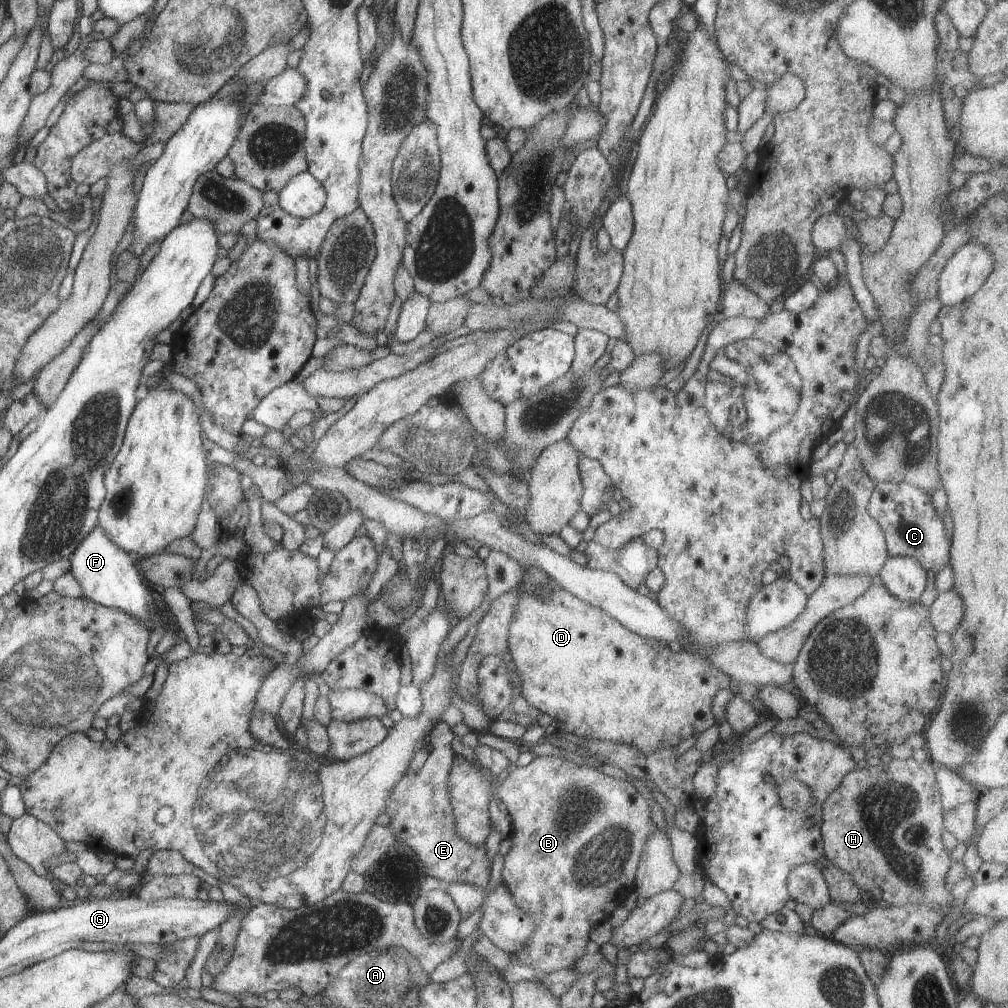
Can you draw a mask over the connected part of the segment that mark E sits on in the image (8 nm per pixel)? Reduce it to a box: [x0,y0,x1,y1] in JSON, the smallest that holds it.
[384,721,491,891]

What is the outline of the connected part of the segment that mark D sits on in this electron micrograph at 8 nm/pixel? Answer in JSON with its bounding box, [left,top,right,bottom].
[508,567,736,755]

